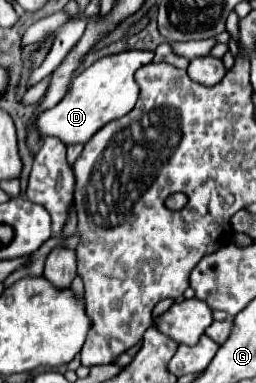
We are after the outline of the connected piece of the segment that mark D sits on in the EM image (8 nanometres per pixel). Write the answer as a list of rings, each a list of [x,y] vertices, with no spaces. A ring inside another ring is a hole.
[[[127,50],[121,54],[99,58],[95,64],[85,68],[69,86],[63,100],[43,110],[37,116],[37,132],[41,136],[57,136],[61,142],[69,144],[87,144],[101,126],[111,120],[125,116],[137,102],[137,82],[135,72],[153,60],[149,50]]]

